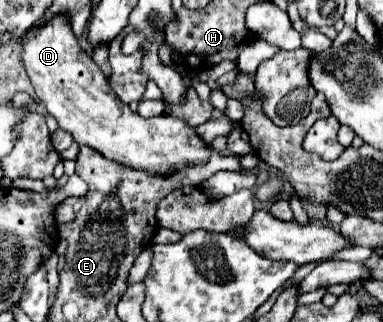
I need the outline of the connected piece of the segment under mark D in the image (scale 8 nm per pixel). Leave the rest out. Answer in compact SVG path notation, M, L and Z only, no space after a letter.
M56 17L48 27L42 27L36 37L24 41L24 67L34 85L36 97L46 105L46 111L58 121L58 127L68 131L78 145L88 145L104 157L122 165L146 169L148 173L170 173L188 163L204 163L210 157L208 147L194 129L170 115L144 119L130 111L116 93L112 93L100 67L82 53L78 39L64 17Z

